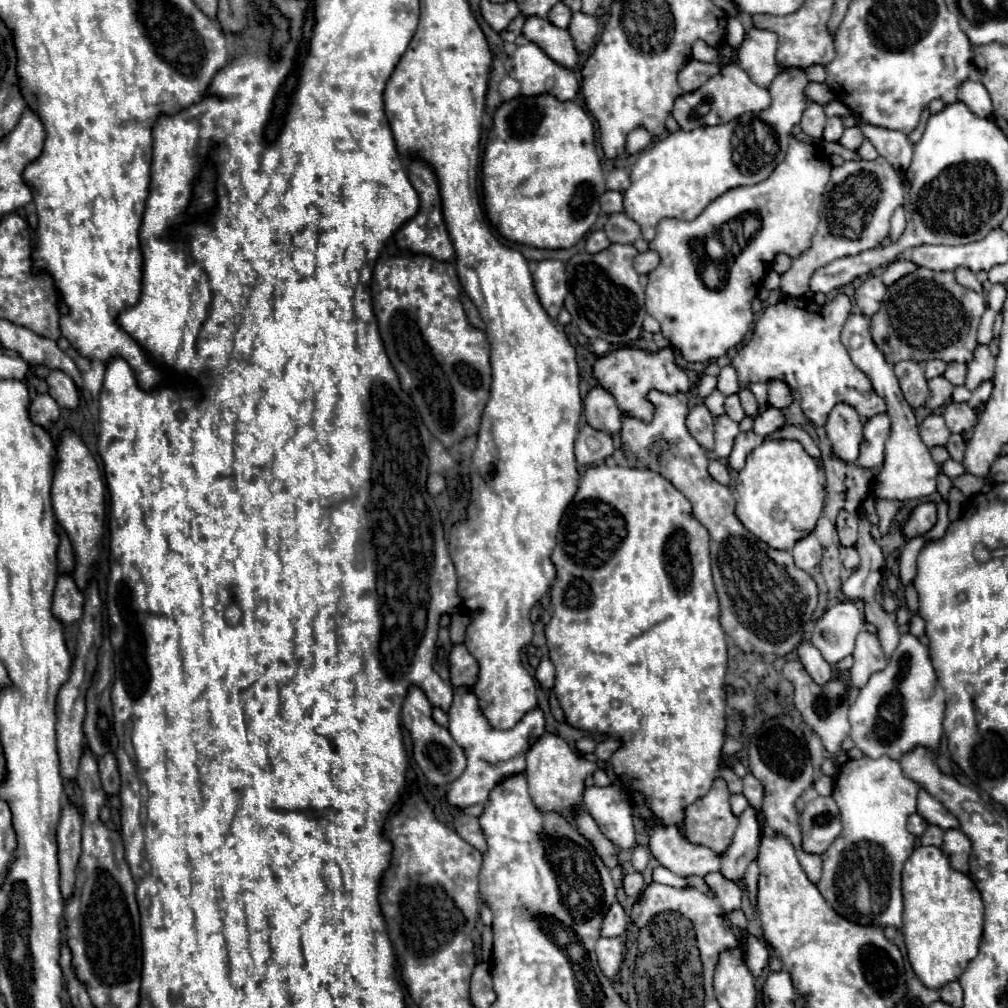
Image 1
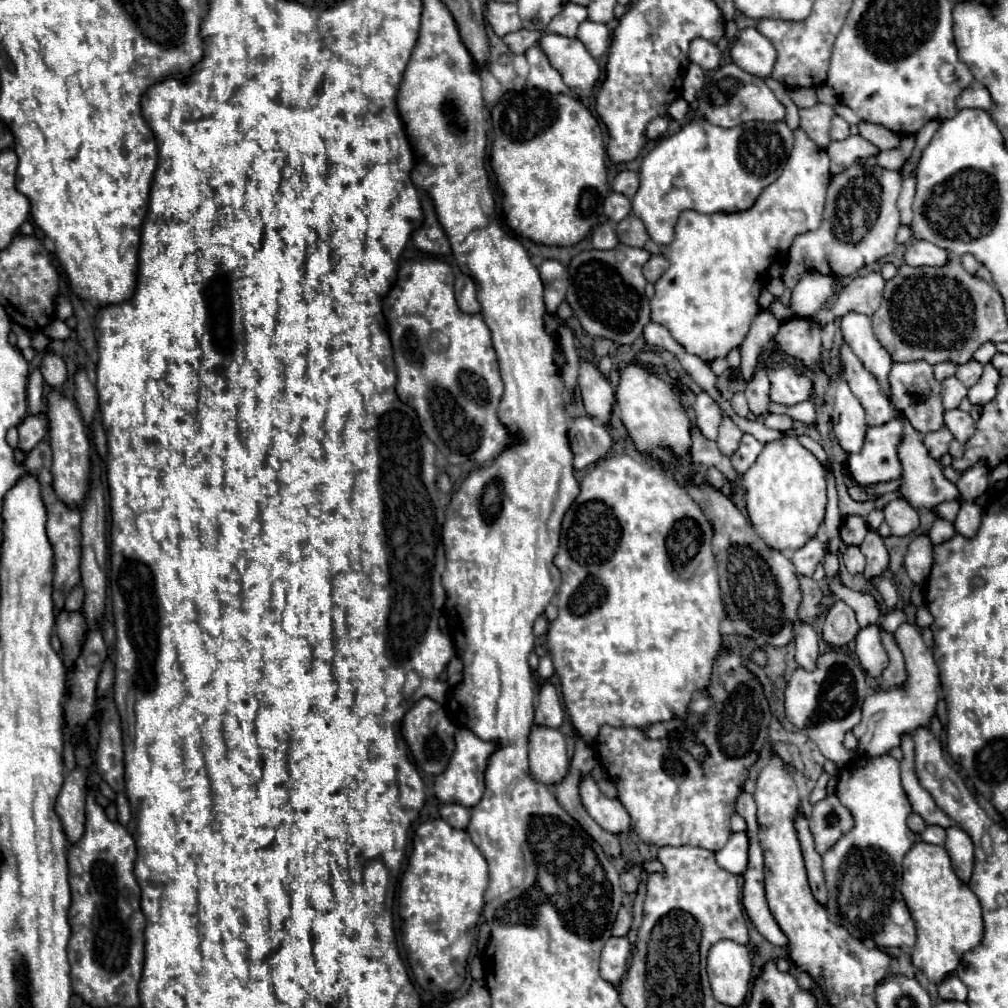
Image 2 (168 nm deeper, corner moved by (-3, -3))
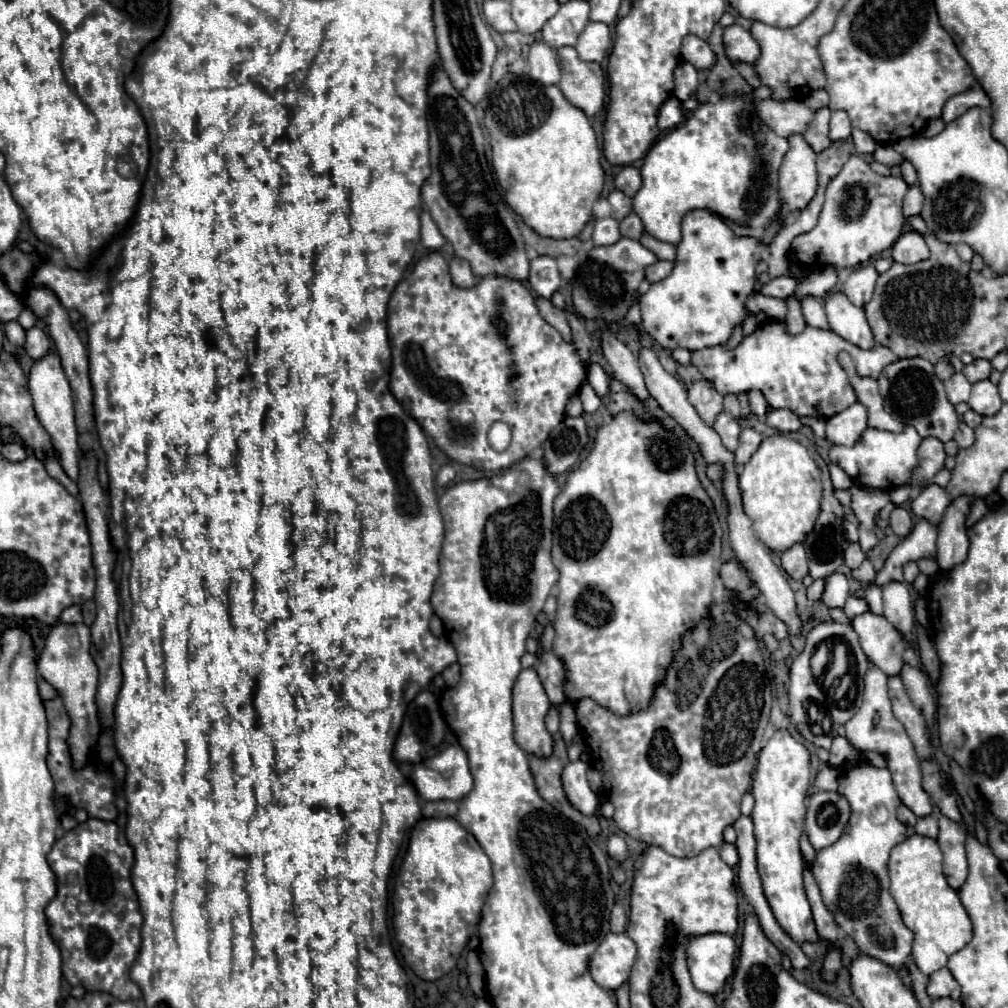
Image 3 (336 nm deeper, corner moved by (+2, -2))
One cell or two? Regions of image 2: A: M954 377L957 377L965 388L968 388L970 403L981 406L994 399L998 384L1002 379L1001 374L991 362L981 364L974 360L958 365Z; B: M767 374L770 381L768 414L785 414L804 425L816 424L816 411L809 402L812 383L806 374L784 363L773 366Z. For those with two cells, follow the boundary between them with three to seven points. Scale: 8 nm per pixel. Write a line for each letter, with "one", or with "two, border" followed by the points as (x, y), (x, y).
A: two, border (983, 364), (980, 376), (968, 388)
B: two, border (808, 400), (803, 400), (793, 405), (770, 402)

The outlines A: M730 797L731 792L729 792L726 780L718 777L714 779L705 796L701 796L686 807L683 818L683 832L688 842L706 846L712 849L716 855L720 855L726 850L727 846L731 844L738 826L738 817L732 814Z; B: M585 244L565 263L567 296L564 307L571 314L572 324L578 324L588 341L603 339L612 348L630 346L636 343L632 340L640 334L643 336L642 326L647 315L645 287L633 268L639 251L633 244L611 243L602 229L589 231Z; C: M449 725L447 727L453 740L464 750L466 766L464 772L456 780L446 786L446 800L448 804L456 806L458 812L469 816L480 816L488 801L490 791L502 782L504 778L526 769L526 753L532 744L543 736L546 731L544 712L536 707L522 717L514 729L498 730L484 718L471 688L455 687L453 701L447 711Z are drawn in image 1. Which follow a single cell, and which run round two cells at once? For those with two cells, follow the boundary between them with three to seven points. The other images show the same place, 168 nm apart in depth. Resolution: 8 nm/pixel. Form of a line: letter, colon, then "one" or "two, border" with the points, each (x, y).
A: one
B: two, border (611, 243), (602, 250), (593, 253), (585, 251), (583, 248)
C: one

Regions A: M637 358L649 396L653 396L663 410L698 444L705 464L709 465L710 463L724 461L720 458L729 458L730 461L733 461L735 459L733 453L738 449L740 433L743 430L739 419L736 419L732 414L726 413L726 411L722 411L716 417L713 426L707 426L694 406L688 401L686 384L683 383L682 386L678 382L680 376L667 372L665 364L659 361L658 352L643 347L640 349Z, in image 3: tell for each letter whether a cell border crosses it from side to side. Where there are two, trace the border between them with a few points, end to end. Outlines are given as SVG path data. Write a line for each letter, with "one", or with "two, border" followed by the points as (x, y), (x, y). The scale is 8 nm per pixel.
A: two, border (710, 427), (720, 438), (721, 443), (733, 452)

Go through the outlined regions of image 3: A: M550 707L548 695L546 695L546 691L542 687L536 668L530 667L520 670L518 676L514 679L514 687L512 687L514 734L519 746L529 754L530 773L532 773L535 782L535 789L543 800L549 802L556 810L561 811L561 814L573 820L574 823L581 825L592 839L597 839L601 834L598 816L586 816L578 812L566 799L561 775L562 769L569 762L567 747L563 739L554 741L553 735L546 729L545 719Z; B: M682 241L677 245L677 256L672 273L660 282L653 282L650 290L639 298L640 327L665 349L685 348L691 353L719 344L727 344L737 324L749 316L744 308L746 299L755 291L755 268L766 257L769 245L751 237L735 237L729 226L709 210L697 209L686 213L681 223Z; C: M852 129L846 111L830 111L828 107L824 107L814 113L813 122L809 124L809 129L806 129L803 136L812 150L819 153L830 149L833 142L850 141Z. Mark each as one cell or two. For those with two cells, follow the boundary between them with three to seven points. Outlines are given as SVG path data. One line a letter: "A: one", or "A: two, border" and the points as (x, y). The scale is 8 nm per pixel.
A: two, border (555, 741), (549, 756), (529, 755)
B: one
C: two, border (831, 111), (828, 123), (828, 136), (832, 142)

